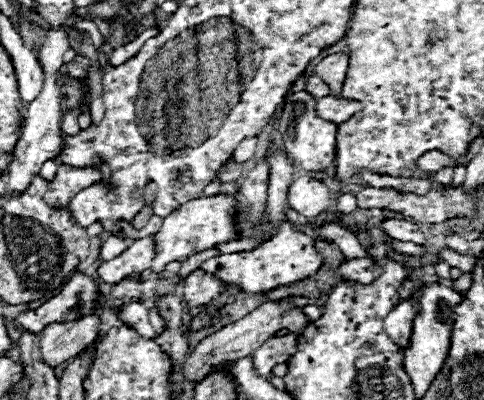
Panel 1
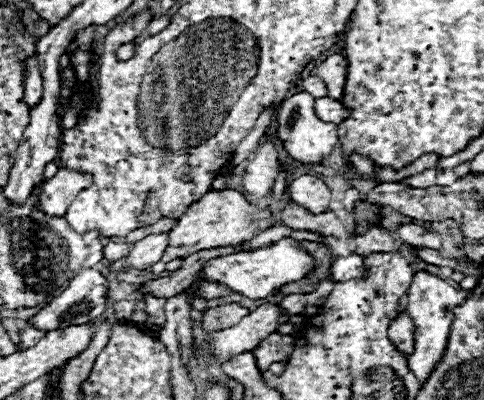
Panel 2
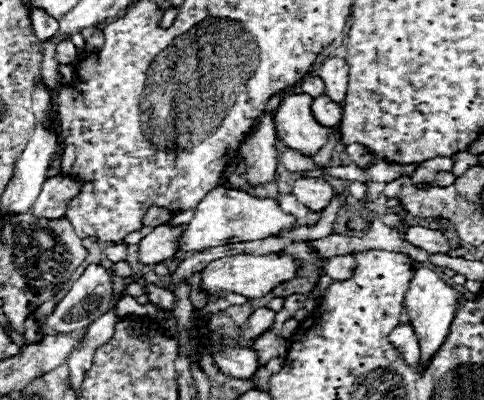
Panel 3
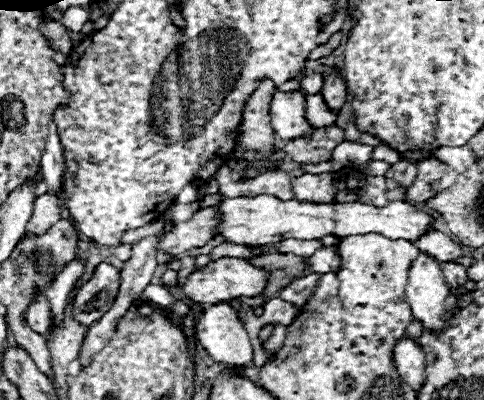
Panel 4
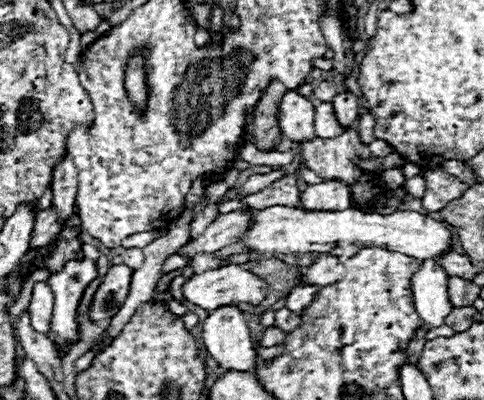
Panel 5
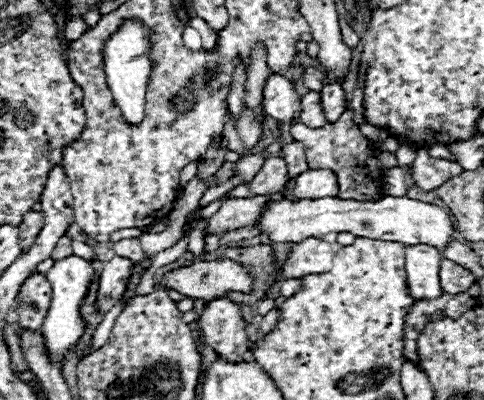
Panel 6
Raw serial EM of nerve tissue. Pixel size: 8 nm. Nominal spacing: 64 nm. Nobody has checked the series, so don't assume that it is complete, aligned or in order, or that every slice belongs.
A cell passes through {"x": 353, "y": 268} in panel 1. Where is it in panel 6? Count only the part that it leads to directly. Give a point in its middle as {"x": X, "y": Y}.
{"x": 311, "y": 256}

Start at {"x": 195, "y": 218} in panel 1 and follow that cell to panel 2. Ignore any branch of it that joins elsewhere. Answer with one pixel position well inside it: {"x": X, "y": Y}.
{"x": 224, "y": 218}

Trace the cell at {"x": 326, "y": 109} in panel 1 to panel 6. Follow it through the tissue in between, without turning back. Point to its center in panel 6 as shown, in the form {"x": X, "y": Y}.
{"x": 312, "y": 115}

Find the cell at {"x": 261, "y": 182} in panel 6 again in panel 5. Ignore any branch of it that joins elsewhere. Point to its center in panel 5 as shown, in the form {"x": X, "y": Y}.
{"x": 287, "y": 193}

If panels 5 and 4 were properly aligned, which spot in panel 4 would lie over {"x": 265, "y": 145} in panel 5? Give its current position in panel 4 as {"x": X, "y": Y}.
{"x": 254, "y": 136}

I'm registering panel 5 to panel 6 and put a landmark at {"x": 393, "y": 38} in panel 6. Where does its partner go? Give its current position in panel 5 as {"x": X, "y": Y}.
{"x": 406, "y": 51}

